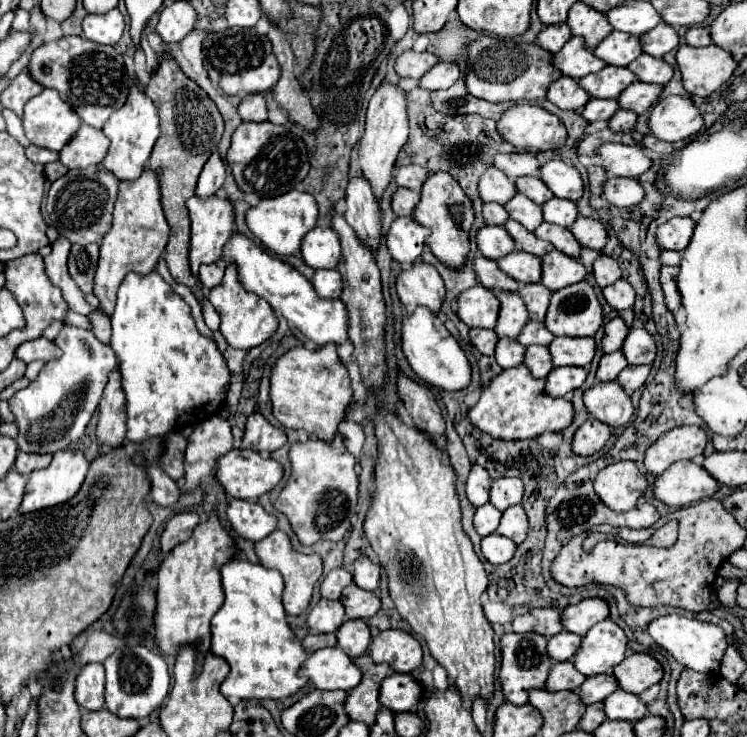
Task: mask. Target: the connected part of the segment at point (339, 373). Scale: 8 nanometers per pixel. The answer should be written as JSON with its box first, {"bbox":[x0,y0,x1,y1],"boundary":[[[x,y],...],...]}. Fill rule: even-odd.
{"bbox":[271,345,353,441],"boundary":[[[325,345],[325,349],[309,351],[305,347],[291,347],[285,355],[277,359],[271,369],[271,405],[275,419],[289,429],[305,429],[323,441],[331,441],[337,433],[341,419],[345,417],[347,405],[353,399],[349,387],[347,367],[339,361],[335,345]]]}

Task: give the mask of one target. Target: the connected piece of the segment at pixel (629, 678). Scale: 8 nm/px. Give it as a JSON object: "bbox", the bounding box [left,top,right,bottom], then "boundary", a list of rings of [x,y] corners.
{"bbox":[613,653,663,693],"boundary":[[[633,653],[613,669],[613,677],[617,677],[617,685],[629,693],[641,693],[651,685],[659,683],[663,677],[661,665],[647,653]]]}

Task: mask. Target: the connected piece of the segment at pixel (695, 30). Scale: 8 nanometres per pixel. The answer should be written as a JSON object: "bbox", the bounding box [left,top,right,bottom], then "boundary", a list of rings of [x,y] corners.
{"bbox":[685,27,711,47],"boundary":[[[689,27],[685,33],[685,43],[691,47],[707,47],[711,45],[709,31],[703,27]]]}

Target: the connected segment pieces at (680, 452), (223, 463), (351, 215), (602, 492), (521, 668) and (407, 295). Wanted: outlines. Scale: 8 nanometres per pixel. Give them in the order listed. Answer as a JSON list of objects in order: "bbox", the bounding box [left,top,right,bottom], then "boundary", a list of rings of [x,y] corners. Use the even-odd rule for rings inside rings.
[{"bbox":[643,425,707,475],"boundary":[[[697,425],[673,427],[665,435],[661,435],[647,451],[643,459],[643,467],[647,473],[659,475],[663,473],[673,461],[679,459],[693,459],[703,453],[707,445],[707,435]]]},{"bbox":[215,449,283,501],"boundary":[[[231,449],[229,453],[221,455],[215,461],[215,479],[223,485],[225,493],[235,497],[235,499],[247,499],[247,501],[257,501],[263,493],[269,493],[283,477],[283,469],[277,461],[273,459],[263,459],[255,451],[245,451],[245,449]]]},{"bbox":[345,177,381,251],"boundary":[[[351,177],[345,191],[345,219],[355,229],[357,237],[375,251],[381,237],[381,209],[363,177]]]},{"bbox":[595,461,647,511],"boundary":[[[633,461],[607,465],[595,477],[595,493],[613,511],[629,511],[647,489],[647,479]]]},{"bbox":[499,633,551,705],"boundary":[[[505,633],[501,637],[501,671],[499,671],[499,679],[501,679],[501,689],[507,701],[515,703],[515,705],[523,705],[527,703],[527,695],[531,689],[541,689],[545,687],[547,681],[547,673],[551,667],[549,655],[545,651],[545,643],[547,639],[537,635],[537,633]]]},{"bbox":[395,261,445,313],"boundary":[[[419,261],[417,265],[403,269],[395,279],[395,289],[409,313],[417,305],[425,305],[433,313],[437,313],[445,299],[445,285],[441,275],[433,265],[425,261]]]}]

